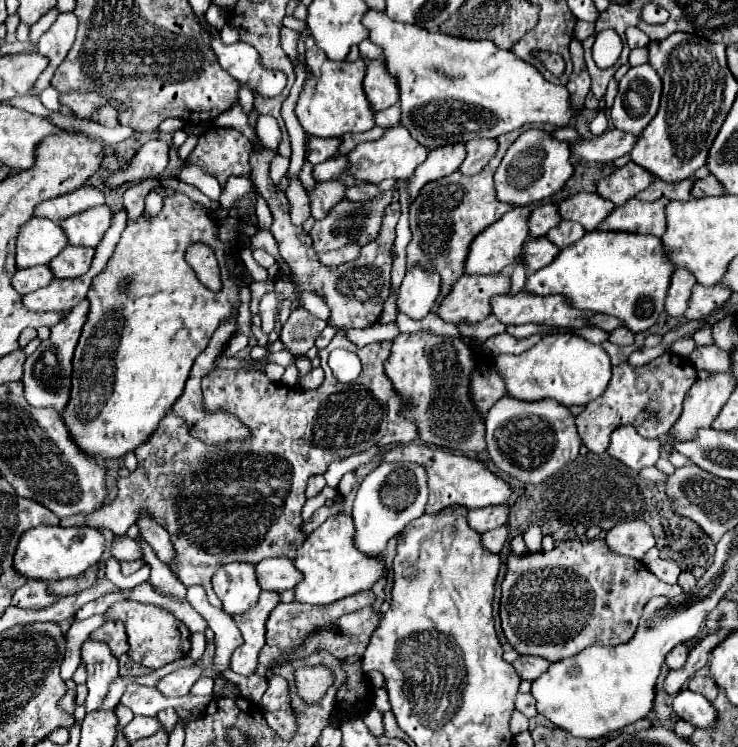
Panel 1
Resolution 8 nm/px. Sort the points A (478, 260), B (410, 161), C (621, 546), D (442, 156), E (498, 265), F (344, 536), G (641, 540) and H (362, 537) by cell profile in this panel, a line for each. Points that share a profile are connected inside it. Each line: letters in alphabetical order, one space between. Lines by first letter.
A E
B
C G
D
F
H

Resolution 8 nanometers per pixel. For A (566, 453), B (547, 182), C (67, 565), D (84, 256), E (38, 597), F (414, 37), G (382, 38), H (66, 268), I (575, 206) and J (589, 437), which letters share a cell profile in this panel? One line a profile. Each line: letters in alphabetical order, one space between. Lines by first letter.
A
B
C
D H
E
F G
I
J

